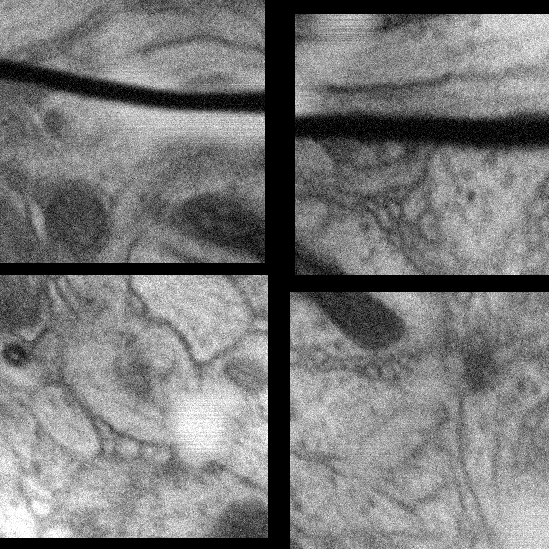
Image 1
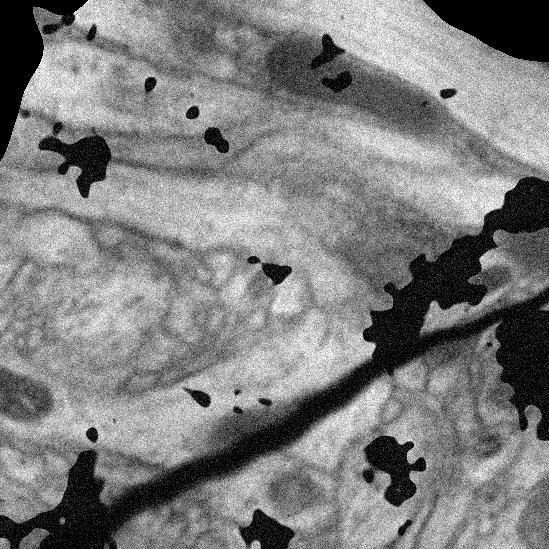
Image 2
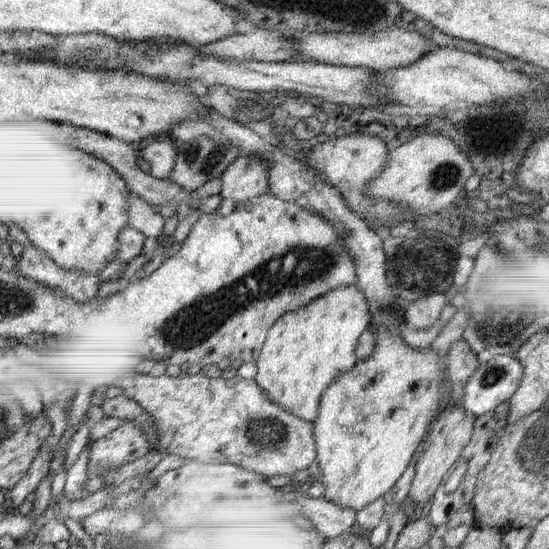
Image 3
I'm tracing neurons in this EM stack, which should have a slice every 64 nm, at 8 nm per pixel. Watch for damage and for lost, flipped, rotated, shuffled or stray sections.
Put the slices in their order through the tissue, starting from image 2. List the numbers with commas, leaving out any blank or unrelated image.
2, 3, 1

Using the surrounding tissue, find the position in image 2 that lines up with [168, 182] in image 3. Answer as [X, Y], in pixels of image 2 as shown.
[221, 294]

